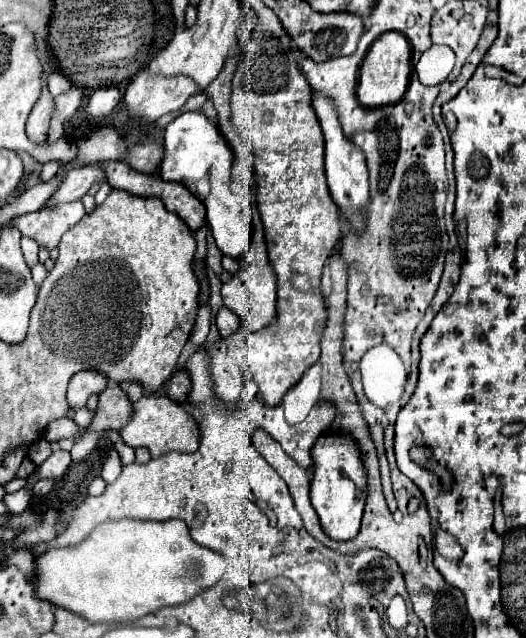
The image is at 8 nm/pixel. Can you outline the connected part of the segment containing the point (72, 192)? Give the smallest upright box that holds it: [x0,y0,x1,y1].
[45,163,103,207]

